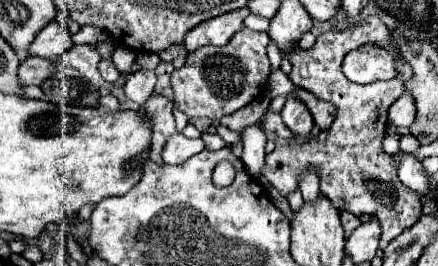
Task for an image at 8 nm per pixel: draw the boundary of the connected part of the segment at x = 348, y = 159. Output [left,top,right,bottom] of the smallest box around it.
[264,17,422,249]

